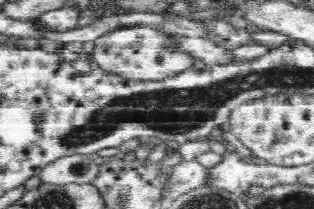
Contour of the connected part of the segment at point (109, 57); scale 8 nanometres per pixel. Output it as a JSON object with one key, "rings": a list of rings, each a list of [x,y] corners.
{"rings":[[[146,26],[123,27],[96,39],[92,55],[101,68],[125,79],[160,80],[198,65],[192,57],[176,51],[170,43],[173,38]]]}

